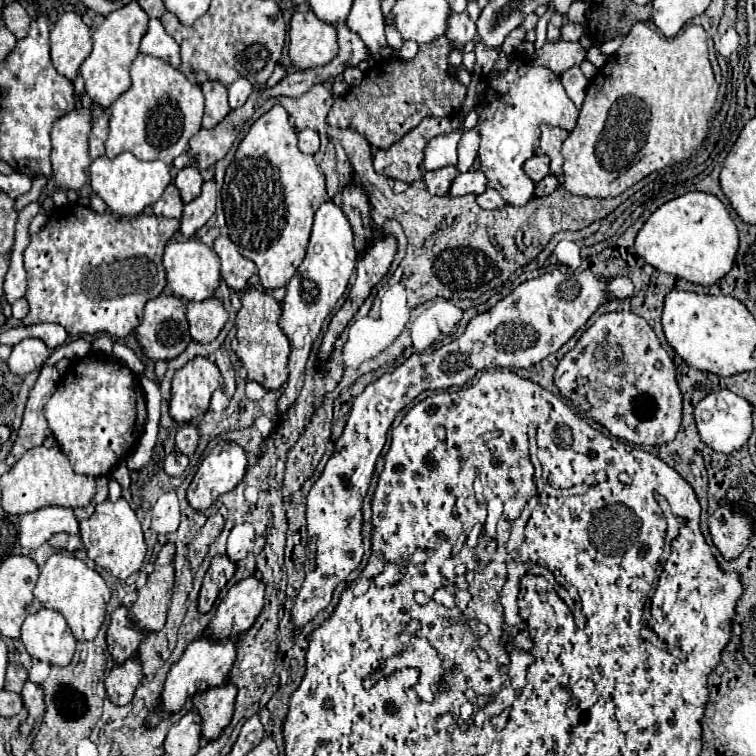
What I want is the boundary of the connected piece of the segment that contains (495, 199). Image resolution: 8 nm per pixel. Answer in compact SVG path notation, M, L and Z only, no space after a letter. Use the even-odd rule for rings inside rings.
M486 189L482 195L476 197L476 203L482 209L500 209L500 207L506 205L506 201L502 199L502 195L496 189Z

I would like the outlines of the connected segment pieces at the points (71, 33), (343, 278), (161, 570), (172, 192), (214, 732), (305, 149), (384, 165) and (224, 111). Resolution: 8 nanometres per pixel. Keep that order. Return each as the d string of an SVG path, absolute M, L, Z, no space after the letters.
M64 13L50 31L52 63L58 73L76 79L82 61L92 51L90 27L78 13Z
M324 201L314 217L314 227L308 243L306 257L302 265L296 269L294 277L286 285L286 297L282 301L282 315L278 319L280 329L290 341L292 353L288 361L288 383L278 399L278 415L286 415L290 409L294 409L294 401L300 395L302 383L304 383L304 365L310 355L310 349L314 341L320 335L324 319L330 315L336 301L344 295L350 275L356 269L356 249L354 249L354 235L352 227L348 223L348 217L334 201Z
M166 543L154 561L154 571L148 581L138 589L138 601L132 605L130 615L146 631L160 631L166 623L166 611L174 587L174 543Z
M170 183L166 187L166 191L162 193L162 197L154 203L154 213L158 217L176 217L176 219L180 219L182 211L184 211L184 203L182 203L182 197L180 197L180 191L174 183Z
M224 683L218 687L210 687L202 693L192 697L196 711L202 717L202 735L206 739L218 739L222 729L230 723L234 713L234 699L236 699L236 685Z
M302 129L298 131L298 149L302 153L308 153L308 155L314 155L320 147L320 141L318 141L318 133L312 131L312 129Z
M424 117L418 127L408 131L388 149L374 151L374 171L390 179L412 183L424 175L424 147L436 135L448 135L456 129L452 117Z
M204 81L200 85L204 97L206 97L206 111L204 111L204 119L202 119L202 127L212 129L216 127L228 113L228 91L220 81Z

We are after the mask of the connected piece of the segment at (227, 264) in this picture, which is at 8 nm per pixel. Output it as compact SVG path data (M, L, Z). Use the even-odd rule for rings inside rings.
M220 235L214 243L214 251L220 257L220 275L226 281L226 285L234 291L246 291L248 279L256 275L256 265L250 259L244 259L238 251L238 247L226 237Z

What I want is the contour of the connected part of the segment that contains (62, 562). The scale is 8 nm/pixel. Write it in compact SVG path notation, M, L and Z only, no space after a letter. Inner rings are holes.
M56 553L46 561L44 569L40 571L34 595L38 601L42 601L46 609L62 613L62 617L66 619L68 627L72 629L78 641L92 641L106 619L106 599L110 597L110 589L106 587L104 579L84 561L72 555Z

